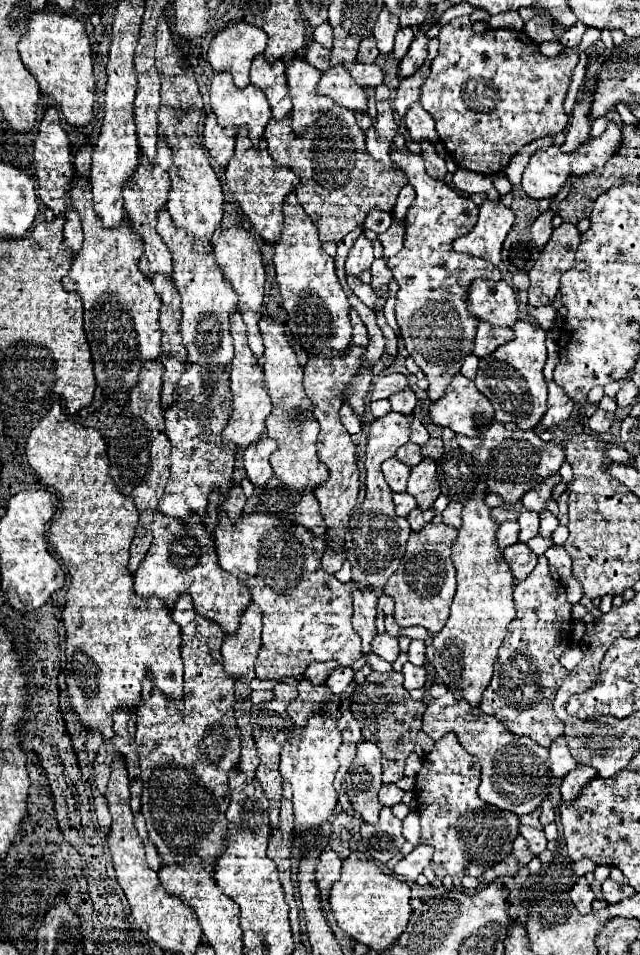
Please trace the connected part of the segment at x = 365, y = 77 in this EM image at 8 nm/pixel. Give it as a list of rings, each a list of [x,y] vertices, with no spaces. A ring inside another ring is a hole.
[[[353,63],[351,65],[351,77],[361,85],[369,85],[369,87],[377,87],[383,83],[383,71],[379,69],[379,65],[363,65],[363,63]]]

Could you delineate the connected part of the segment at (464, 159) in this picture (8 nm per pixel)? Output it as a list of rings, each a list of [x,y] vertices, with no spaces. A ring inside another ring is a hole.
[[[457,17],[445,25],[441,25],[439,29],[439,53],[437,57],[431,61],[431,73],[429,77],[425,79],[423,87],[421,87],[421,105],[423,109],[435,119],[435,125],[437,125],[437,133],[447,149],[447,153],[453,157],[453,161],[457,163],[459,169],[467,169],[467,171],[473,171],[473,173],[481,173],[481,175],[495,175],[495,173],[501,173],[505,171],[505,167],[509,165],[511,157],[527,143],[531,141],[537,141],[541,137],[553,137],[557,133],[561,133],[569,121],[565,109],[563,109],[563,101],[565,101],[565,95],[569,91],[569,85],[571,85],[571,75],[573,75],[573,69],[575,65],[579,63],[579,55],[577,55],[577,49],[569,49],[565,53],[559,53],[557,57],[545,57],[541,55],[539,51],[539,45],[535,41],[531,41],[525,31],[513,31],[513,29],[485,29],[483,33],[475,33],[473,31],[473,25],[469,21],[469,17]]]

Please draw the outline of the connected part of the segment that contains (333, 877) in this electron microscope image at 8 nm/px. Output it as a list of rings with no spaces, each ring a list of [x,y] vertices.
[[[325,849],[317,861],[317,871],[315,871],[317,887],[319,887],[323,901],[327,901],[327,893],[331,885],[339,879],[339,873],[341,873],[341,857],[335,851]]]

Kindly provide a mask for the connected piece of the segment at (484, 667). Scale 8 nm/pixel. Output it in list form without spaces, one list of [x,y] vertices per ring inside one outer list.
[[[481,477],[473,495],[463,505],[463,525],[457,529],[457,539],[453,541],[457,595],[451,603],[451,613],[445,627],[433,635],[433,665],[437,675],[443,683],[453,683],[451,691],[461,693],[463,699],[475,709],[491,681],[493,663],[507,633],[507,625],[515,619],[513,573],[509,571],[509,563],[505,563],[503,551],[497,545],[495,533],[499,525],[491,519],[491,507],[485,505],[487,493],[485,477]]]

